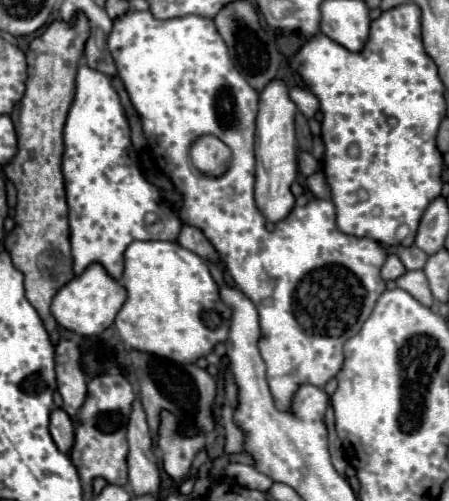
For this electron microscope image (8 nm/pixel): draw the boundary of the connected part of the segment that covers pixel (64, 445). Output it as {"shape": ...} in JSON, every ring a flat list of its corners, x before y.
{"shape":[[54,409,50,417,50,435,62,453,70,453,74,445,74,423,64,409]]}

